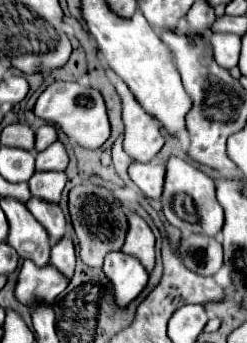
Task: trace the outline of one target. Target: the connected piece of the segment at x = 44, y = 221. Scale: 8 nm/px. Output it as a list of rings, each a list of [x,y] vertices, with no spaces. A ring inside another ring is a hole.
[[[31,199],[27,203],[27,209],[35,215],[35,219],[45,227],[45,231],[51,237],[51,243],[57,243],[59,239],[65,237],[65,217],[59,205],[53,203],[43,203],[41,199]]]

